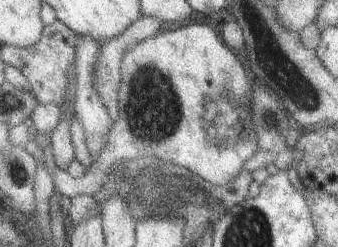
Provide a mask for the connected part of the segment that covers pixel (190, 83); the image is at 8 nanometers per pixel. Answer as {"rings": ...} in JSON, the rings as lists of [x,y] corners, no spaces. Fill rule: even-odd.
{"rings":[[[189,22],[181,24],[180,27],[174,29],[173,31],[166,31],[165,27],[162,33],[156,34],[151,38],[146,38],[142,43],[139,43],[136,47],[133,47],[130,51],[127,51],[122,60],[122,83],[119,87],[119,118],[115,121],[115,124],[112,126],[111,132],[107,137],[103,152],[97,157],[97,160],[94,160],[91,163],[91,166],[88,167],[85,174],[80,178],[72,178],[70,173],[66,172],[64,168],[61,168],[56,161],[54,160],[54,155],[52,155],[53,149],[51,146],[45,146],[45,158],[48,171],[51,173],[55,181],[56,191],[58,191],[62,197],[65,197],[66,200],[69,200],[73,197],[86,194],[93,196],[95,193],[100,193],[102,190],[100,187],[104,187],[104,183],[108,182],[108,175],[110,175],[110,169],[112,165],[118,161],[118,159],[133,160],[136,158],[143,158],[148,156],[156,156],[165,162],[172,162],[177,166],[185,167],[186,169],[192,170],[194,173],[197,173],[200,177],[203,177],[206,181],[216,184],[217,186],[223,186],[230,184],[232,180],[235,180],[240,172],[243,171],[246,161],[254,155],[254,153],[260,153],[260,141],[258,141],[258,136],[256,135],[256,129],[254,129],[254,87],[257,84],[253,84],[256,79],[251,78],[248,75],[248,70],[244,69],[244,65],[240,63],[240,59],[236,57],[236,53],[232,51],[232,48],[229,48],[225,44],[223,37],[220,37],[210,25]],[[228,89],[244,89],[244,93],[248,93],[248,89],[252,89],[252,103],[240,103],[238,97],[228,91]]]}

